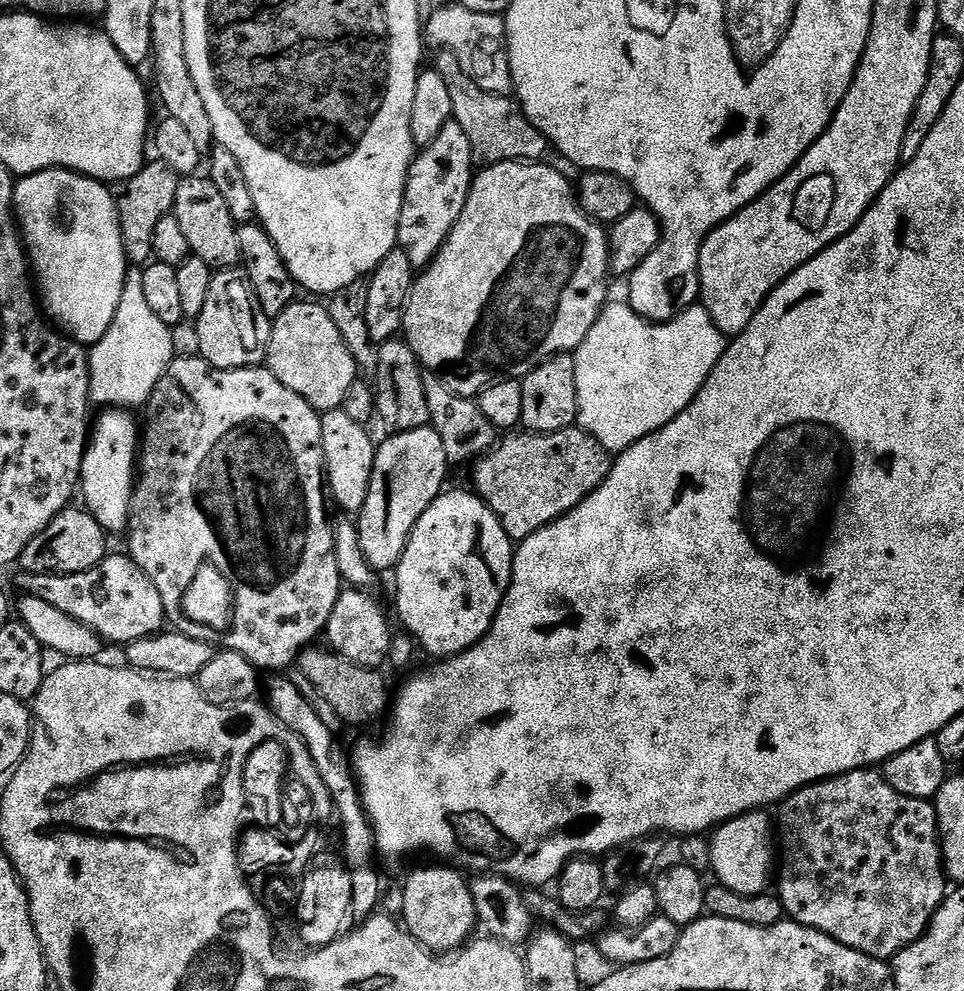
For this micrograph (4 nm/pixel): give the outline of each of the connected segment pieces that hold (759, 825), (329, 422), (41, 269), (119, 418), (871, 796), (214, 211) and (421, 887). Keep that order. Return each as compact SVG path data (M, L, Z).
M757 810L736 816L721 825L711 837L711 871L715 872L721 887L730 889L732 893L758 896L769 889L774 870L774 840L773 837L772 840L770 838L770 822L766 815L768 814Z
M337 410L323 413L320 421L326 484L330 489L331 499L332 496L336 499L337 506L344 511L342 512L344 514L359 514L363 510L368 497L368 487L377 449L377 445L372 444L371 434L359 424L361 421L355 415L353 416L348 413L348 410Z
M47 168L44 172L35 172L33 176L19 177L12 190L14 219L38 285L43 311L63 335L85 346L97 344L106 330L110 330L130 271L130 261L124 252L117 197L111 196L104 188L107 187L101 181L81 176L79 172Z
M108 410L100 421L95 421L90 439L84 449L84 461L80 467L79 491L84 492L83 507L104 528L105 533L123 533L128 527L128 517L132 515L132 490L138 475L138 424L131 411Z
M860 768L856 772L846 772L842 776L833 776L831 780L821 780L818 784L807 784L779 805L780 840L778 836L778 875L774 880L778 899L789 921L807 928L818 930L834 938L842 946L850 946L862 954L872 956L875 960L891 961L896 953L923 936L932 916L944 903L946 895L946 873L940 854L940 829L936 826L936 805L926 800L914 800L909 796L898 794L879 771Z
M193 174L181 179L177 186L174 214L178 218L178 226L182 226L182 234L186 234L186 242L191 255L202 258L202 262L206 262L208 267L213 270L232 270L241 263L242 257L238 250L238 236L236 234L238 222L230 214L230 209L226 207L222 194L218 194L218 186L214 186L212 180L200 174Z
M436 868L433 872L416 872L404 884L404 897L400 900L401 906L404 907L403 927L408 935L416 939L416 943L433 954L452 954L463 949L464 945L473 939L472 931L477 931L478 928L476 903L472 898L469 881L464 881L459 876L461 873L456 872L451 872L448 868Z

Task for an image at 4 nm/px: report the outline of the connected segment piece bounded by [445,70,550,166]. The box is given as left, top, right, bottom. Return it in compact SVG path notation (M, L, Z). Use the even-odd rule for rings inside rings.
M463 70L448 72L445 82L450 92L452 120L462 126L470 142L472 159L477 165L501 164L507 160L536 162L543 157L540 155L544 151L549 151L548 140L524 117L524 113L509 97L486 94L473 80L469 80Z

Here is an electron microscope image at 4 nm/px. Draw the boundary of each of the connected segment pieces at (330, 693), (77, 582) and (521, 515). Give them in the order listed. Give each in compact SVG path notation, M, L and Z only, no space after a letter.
M309 646L298 657L298 669L308 679L307 687L317 692L348 724L368 724L390 708L388 684L374 668L363 668L323 647Z
M109 554L97 568L78 574L33 575L31 580L31 595L40 596L50 606L62 610L62 614L70 614L70 618L97 632L101 641L113 640L116 644L127 646L135 640L157 635L165 627L164 606L158 590L154 590L154 582L142 574L142 570L127 554Z
M579 426L563 428L557 432L512 435L516 434L505 435L508 436L505 440L503 437L491 451L475 461L476 473L472 476L471 487L498 518L498 522L502 522L502 530L506 530L508 537L513 542L519 542L539 528L551 524L553 520L560 519L576 504L581 504L608 477L613 457L590 433Z

